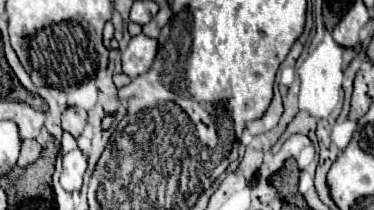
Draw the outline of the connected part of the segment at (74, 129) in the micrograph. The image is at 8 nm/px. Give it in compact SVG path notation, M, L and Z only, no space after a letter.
M65 108L63 114L61 114L63 130L69 132L71 136L75 136L75 138L83 132L85 122L87 122L87 112L81 110L81 108Z

